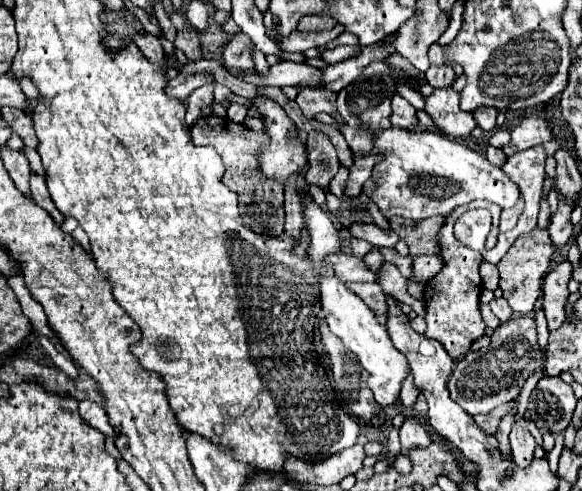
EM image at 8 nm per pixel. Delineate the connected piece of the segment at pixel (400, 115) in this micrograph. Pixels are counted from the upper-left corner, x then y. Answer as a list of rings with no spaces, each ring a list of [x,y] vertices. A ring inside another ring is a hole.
[[[399,94],[393,96],[393,102],[391,102],[391,124],[393,126],[401,126],[401,128],[415,128],[417,126],[417,118],[415,118],[415,108],[405,100],[401,98]]]

